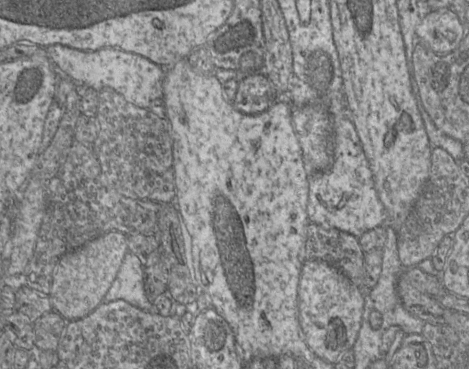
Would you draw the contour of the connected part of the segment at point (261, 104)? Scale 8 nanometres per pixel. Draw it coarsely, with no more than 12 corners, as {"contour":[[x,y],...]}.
{"contour":[[264,74],[238,84],[232,105],[247,115],[268,110],[280,98]]}

